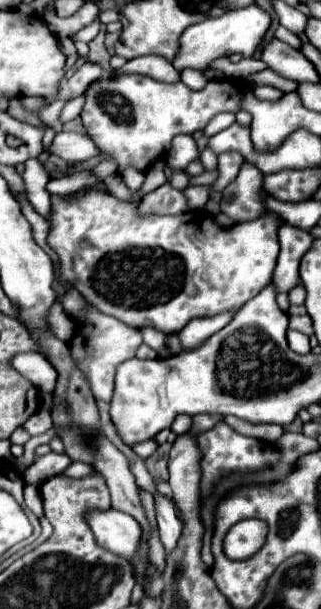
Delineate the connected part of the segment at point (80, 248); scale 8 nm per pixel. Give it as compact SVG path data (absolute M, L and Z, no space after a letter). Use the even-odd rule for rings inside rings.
M97 189L83 191L83 195L77 193L77 197L73 193L69 199L51 195L47 245L59 257L61 281L71 283L101 313L113 315L131 327L155 327L169 335L181 331L195 317L213 317L241 309L271 283L279 255L277 229L281 217L277 213L269 211L261 219L219 227L207 209L185 211L181 215L141 215L137 207L139 201L121 201ZM197 271L203 273L205 283L193 279Z

